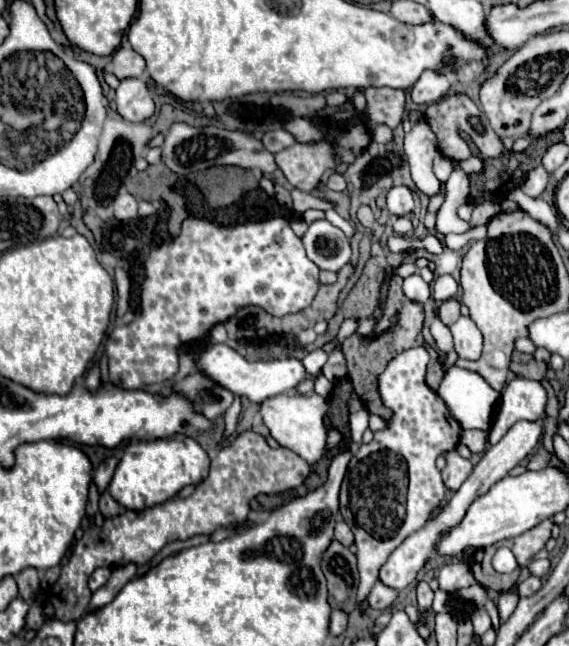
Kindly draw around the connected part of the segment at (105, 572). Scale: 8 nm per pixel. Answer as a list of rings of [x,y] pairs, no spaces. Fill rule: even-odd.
[[[96,568],[96,570],[92,572],[90,580],[88,580],[88,588],[90,588],[92,592],[96,592],[98,588],[102,588],[102,586],[106,584],[108,576],[110,576],[110,570],[108,570],[108,568]]]

